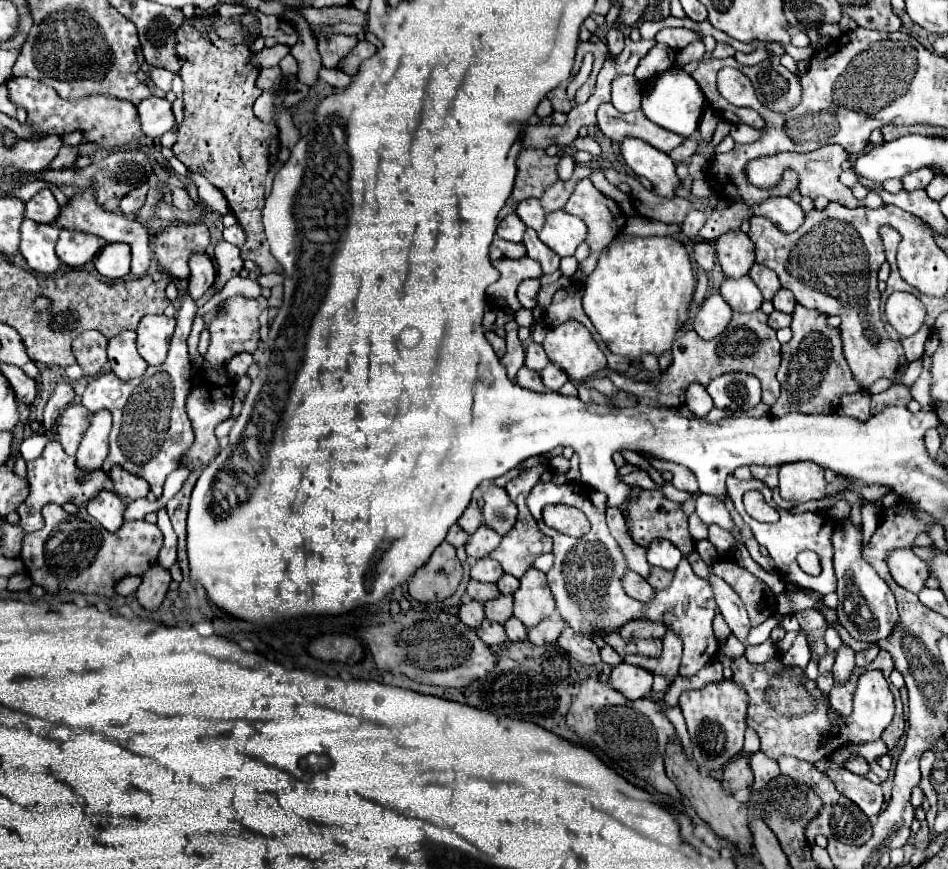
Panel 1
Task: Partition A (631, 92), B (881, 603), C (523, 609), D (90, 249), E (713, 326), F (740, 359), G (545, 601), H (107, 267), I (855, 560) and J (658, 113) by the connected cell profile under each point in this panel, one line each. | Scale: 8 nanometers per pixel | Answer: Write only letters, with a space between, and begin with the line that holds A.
A
B I
C G
D
E
F
H
J

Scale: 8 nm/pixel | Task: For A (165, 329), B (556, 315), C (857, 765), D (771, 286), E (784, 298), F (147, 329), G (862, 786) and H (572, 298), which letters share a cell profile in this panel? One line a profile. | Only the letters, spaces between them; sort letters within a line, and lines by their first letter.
A F
B H
C
D
E
G

